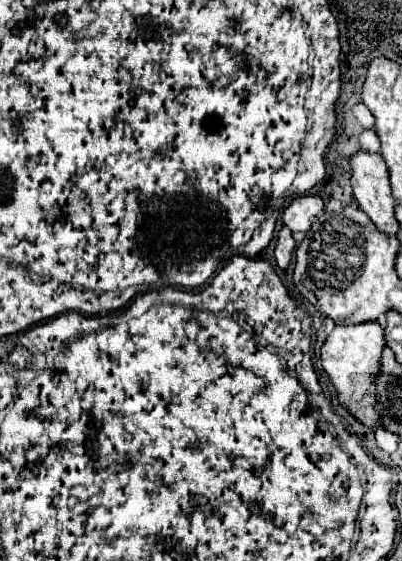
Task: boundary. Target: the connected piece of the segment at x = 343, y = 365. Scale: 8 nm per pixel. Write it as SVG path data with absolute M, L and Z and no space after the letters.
M363 322L359 326L335 326L321 346L323 368L339 392L339 402L349 408L353 416L365 426L379 424L379 412L375 412L375 388L373 376L379 372L379 358L385 348L383 326L379 322Z

